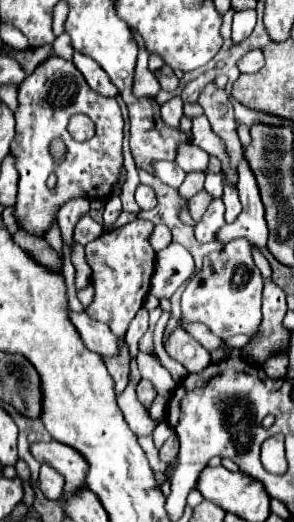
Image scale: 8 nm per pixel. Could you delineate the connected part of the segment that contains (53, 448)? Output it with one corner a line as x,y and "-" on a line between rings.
57,441
33,443
31,453
37,461
51,465
67,479
65,493
77,491
77,487
85,487
87,463
85,463
85,459
81,459
81,455
77,455
77,451
73,451
73,447
69,447
65,443
57,443

